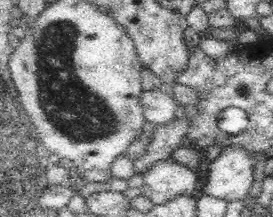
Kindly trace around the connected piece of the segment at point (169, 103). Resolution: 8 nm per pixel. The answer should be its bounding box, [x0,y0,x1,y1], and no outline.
[140,88,177,125]

